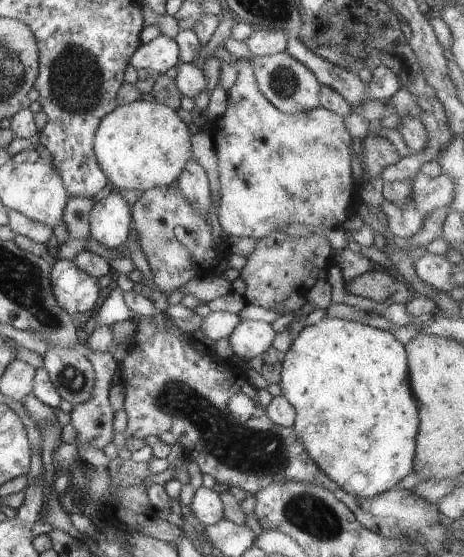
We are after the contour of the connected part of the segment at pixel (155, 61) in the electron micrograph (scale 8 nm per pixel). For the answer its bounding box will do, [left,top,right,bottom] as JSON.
[129,35,179,75]

